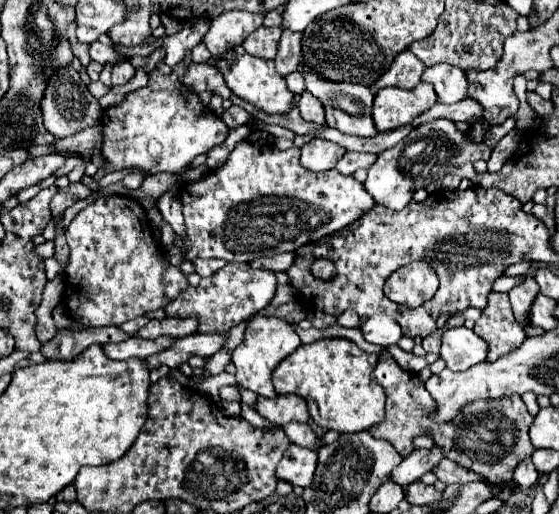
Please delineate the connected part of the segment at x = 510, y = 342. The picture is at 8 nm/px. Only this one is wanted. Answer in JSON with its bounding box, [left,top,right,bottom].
[473,292,527,362]

